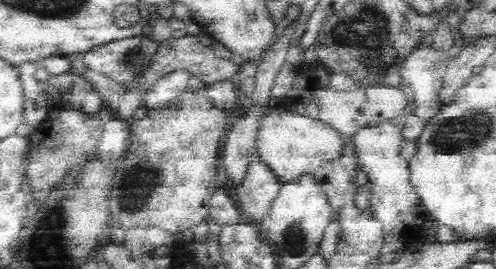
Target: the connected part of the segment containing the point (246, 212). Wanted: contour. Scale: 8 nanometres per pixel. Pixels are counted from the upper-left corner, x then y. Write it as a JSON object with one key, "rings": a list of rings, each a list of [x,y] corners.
{"rings":[[[256,159],[249,163],[247,175],[237,188],[240,213],[245,223],[255,229],[263,224],[281,186],[266,165]]]}

